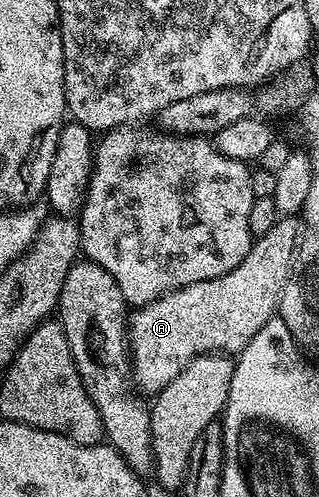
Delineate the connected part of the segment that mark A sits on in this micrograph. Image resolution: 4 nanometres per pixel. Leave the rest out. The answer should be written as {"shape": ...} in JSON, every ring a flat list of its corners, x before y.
{"shape":[[292,216,281,217,274,224,274,228,270,228,270,232,259,235,253,241,250,252,246,252,238,268,214,280,202,280,198,284,172,290,150,304,133,309,130,314,130,366,134,371,135,389,145,390,140,392,155,396,162,388,166,388,166,384,170,384,170,380,174,380,174,376,178,376,178,372,182,372,182,368,186,368,186,364,190,364,201,354,239,355,240,351,246,348,246,344,250,344,250,340,258,336,262,324,277,317,280,297,284,285,288,282,288,275,292,273,297,249,297,219]]}

